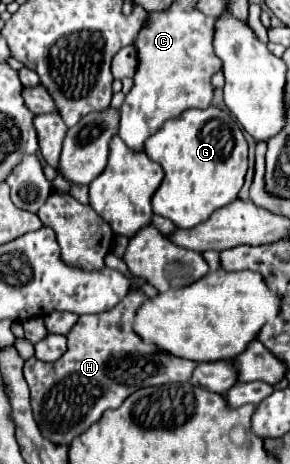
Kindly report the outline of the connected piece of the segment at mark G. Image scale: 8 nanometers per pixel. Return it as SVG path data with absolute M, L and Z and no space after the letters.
M208 106L204 110L188 108L186 112L182 112L182 116L168 120L160 128L160 132L156 132L152 138L146 140L144 152L148 154L150 160L158 162L164 168L164 180L152 196L154 214L172 220L178 228L194 228L196 224L202 224L204 220L208 220L210 214L216 212L218 208L234 202L238 198L238 192L244 184L246 170L248 170L246 138L236 118L230 112L220 110L216 106Z

